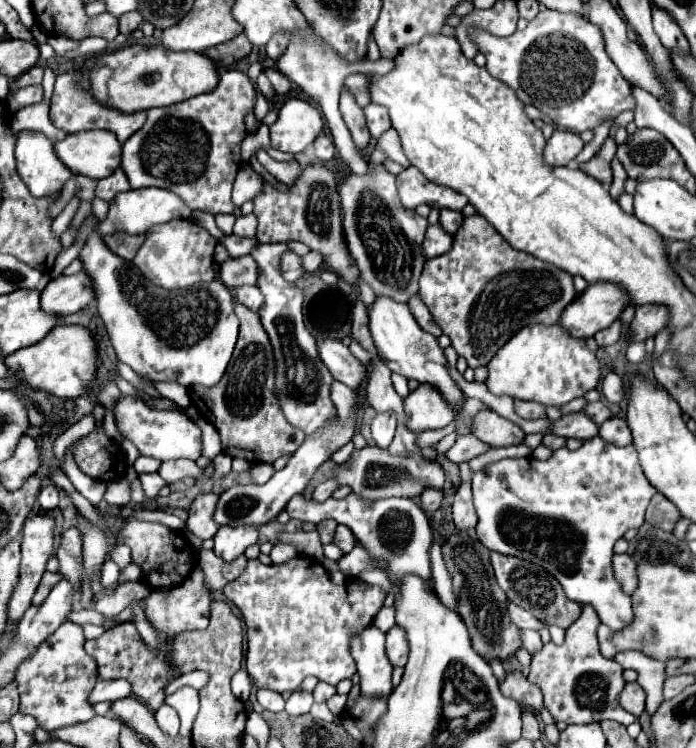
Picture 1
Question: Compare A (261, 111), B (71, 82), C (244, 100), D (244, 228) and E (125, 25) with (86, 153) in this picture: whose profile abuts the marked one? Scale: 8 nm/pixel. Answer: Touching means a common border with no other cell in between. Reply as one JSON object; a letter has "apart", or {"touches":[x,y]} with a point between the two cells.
{"A":"apart","B":{"touches":[98,129]},"C":{"touches":[121,155]},"D":"apart","E":"apart"}

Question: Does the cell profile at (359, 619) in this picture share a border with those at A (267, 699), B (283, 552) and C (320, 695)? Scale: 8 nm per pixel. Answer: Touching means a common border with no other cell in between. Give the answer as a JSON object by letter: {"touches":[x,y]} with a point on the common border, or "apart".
{"A":{"touches":[272,690]},"B":{"touches":[286,561]},"C":{"touches":[327,682]}}

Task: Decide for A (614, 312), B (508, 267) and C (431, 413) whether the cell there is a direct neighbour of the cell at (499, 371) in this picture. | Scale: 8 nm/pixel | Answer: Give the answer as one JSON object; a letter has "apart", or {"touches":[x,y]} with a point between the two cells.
{"A":{"touches":[570,332]},"B":{"touches":[516,332]},"C":"apart"}

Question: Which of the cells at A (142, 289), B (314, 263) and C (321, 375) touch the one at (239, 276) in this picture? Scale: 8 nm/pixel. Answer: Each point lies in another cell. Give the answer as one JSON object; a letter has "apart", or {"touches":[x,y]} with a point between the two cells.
{"A":{"touches":[224,283]},"B":"apart","C":{"touches":[257,267]}}

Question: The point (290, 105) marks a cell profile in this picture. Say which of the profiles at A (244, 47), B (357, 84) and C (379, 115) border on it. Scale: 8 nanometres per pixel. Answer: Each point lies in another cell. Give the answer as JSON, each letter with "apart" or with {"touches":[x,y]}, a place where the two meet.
{"A":"apart","B":"apart","C":"apart"}

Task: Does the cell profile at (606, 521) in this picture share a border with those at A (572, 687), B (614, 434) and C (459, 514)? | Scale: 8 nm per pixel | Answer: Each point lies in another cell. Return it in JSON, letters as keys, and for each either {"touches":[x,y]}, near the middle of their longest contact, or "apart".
{"A":{"touches":[595,611]},"B":{"touches":[612,442]},"C":{"touches":[473,505]}}

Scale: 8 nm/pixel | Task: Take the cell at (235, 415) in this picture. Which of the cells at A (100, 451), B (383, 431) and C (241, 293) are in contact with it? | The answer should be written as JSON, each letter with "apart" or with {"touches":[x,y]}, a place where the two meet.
{"A":"apart","B":"apart","C":{"touches":[245,306]}}

